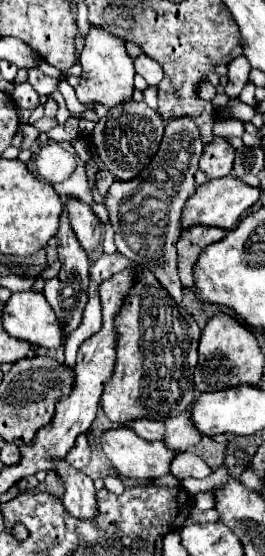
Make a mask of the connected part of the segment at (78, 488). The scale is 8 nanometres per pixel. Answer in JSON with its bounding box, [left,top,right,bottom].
[52,460,96,520]

